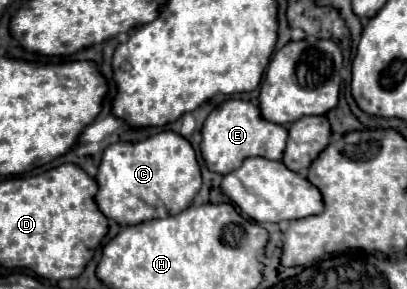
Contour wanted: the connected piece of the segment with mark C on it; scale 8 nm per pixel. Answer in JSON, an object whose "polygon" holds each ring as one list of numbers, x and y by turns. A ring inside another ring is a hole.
{"polygon":[[166,130,136,144,118,142,108,146,98,166,96,182,98,194,94,202,100,212,120,226,132,226,186,210,200,190,202,176,190,142]]}

